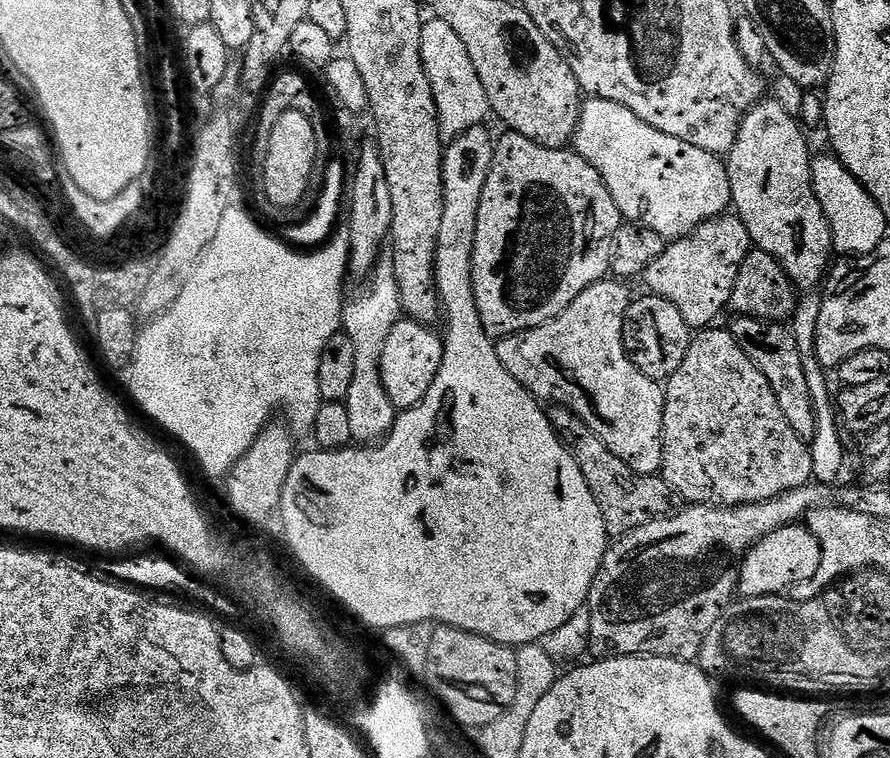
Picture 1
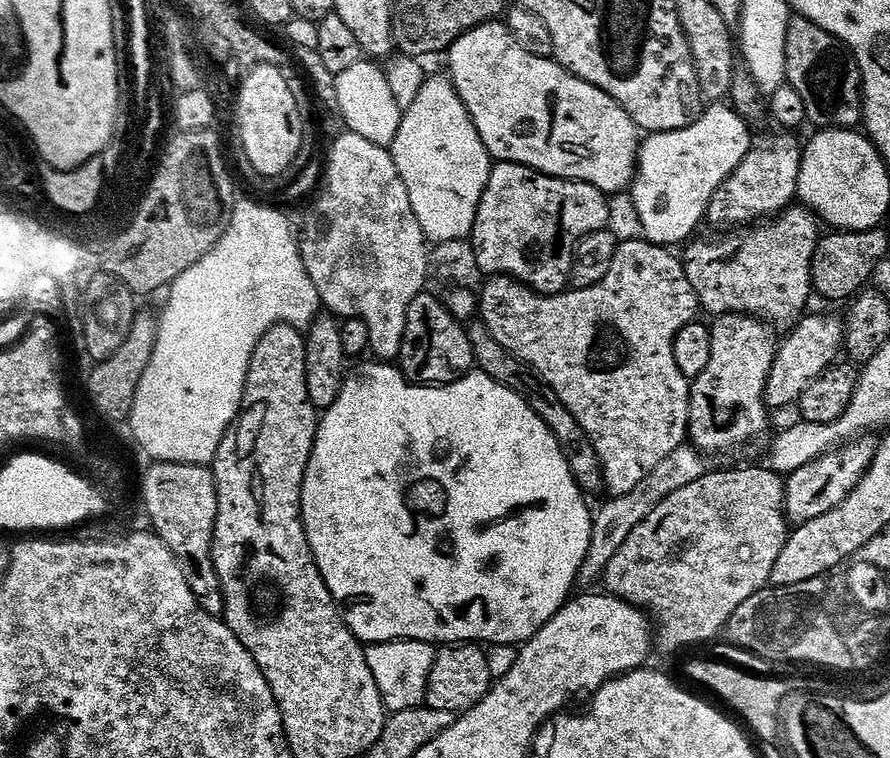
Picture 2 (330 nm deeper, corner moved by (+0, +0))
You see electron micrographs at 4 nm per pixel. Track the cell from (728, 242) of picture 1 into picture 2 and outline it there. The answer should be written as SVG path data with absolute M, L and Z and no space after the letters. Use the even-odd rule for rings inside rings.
M796 134L780 135L784 136L770 141L768 148L753 147L752 151L746 154L746 158L742 158L738 170L734 170L734 174L730 174L726 182L722 182L722 186L714 194L708 207L706 220L709 225L712 223L714 227L720 228L716 230L736 230L741 226L752 226L765 218L775 217L797 199L798 174L804 157L802 140L799 140Z

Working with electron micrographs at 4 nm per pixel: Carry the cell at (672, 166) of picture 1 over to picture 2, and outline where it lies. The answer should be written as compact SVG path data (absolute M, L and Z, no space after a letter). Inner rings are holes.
M504 22L479 24L476 28L470 29L469 32L462 34L453 42L452 47L446 52L446 58L448 58L449 70L447 69L447 71L450 73L452 85L458 90L458 94L462 98L462 102L466 106L466 110L486 146L488 155L492 157L493 161L506 164L521 164L547 176L556 176L559 180L577 180L579 184L592 184L605 194L613 194L612 192L627 193L631 189L632 182L636 179L642 136L636 124L630 118L630 114L626 114L624 107L614 98L610 98L610 94L598 90L593 84L586 82L582 78L578 78L573 72L563 68L555 59L539 57L537 54L532 54L524 49L508 28L507 23Z

